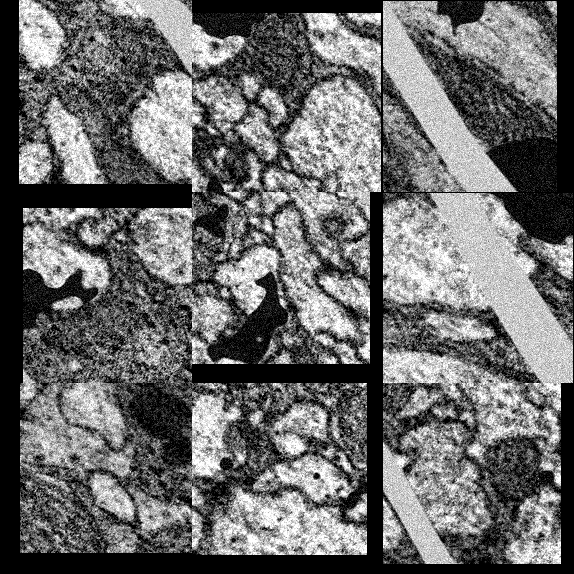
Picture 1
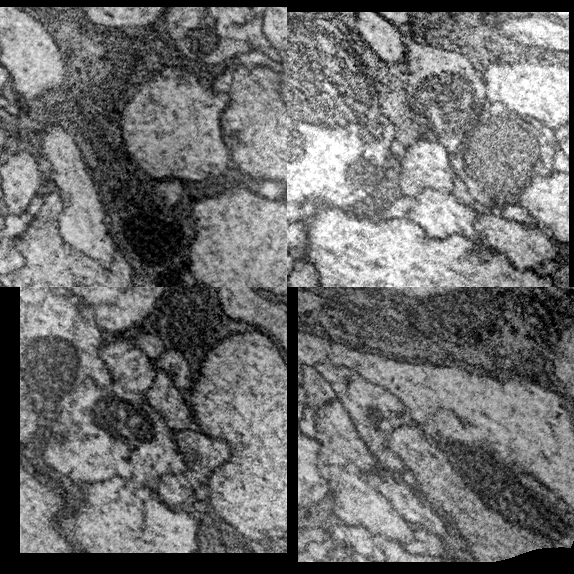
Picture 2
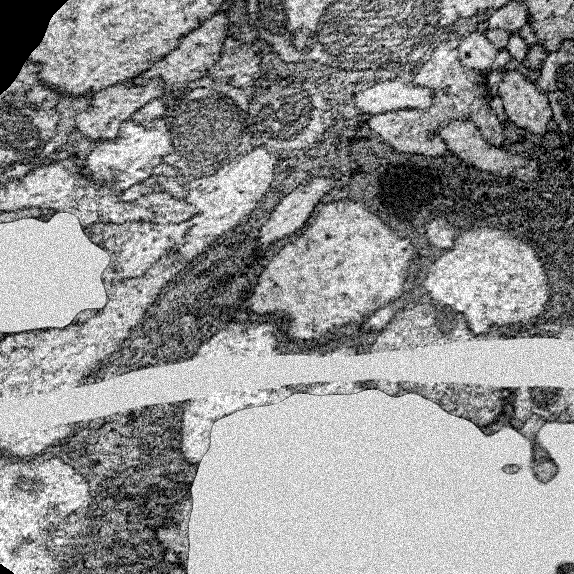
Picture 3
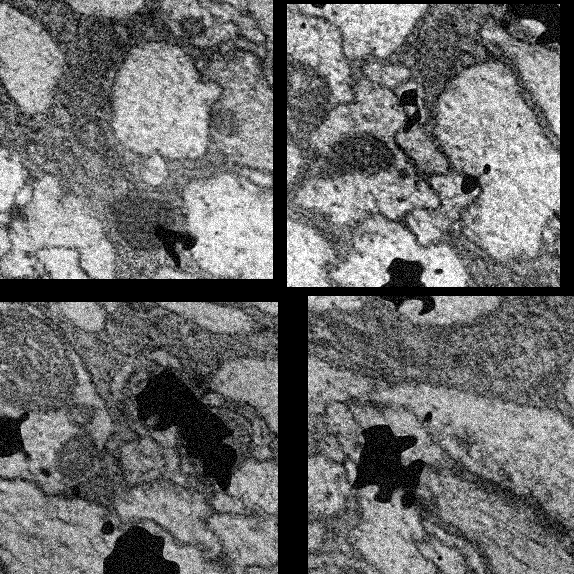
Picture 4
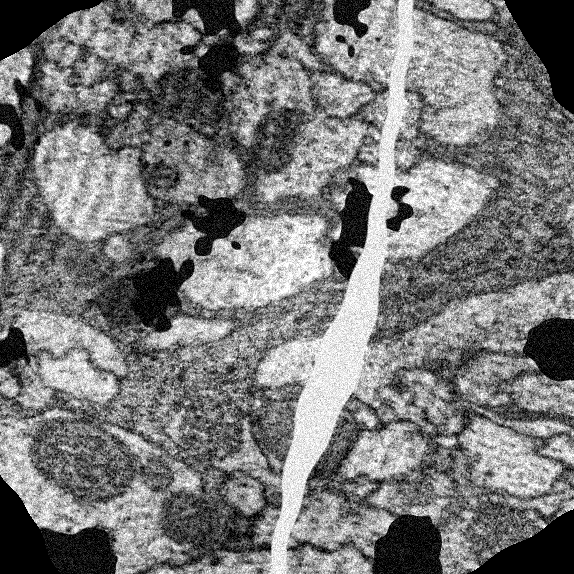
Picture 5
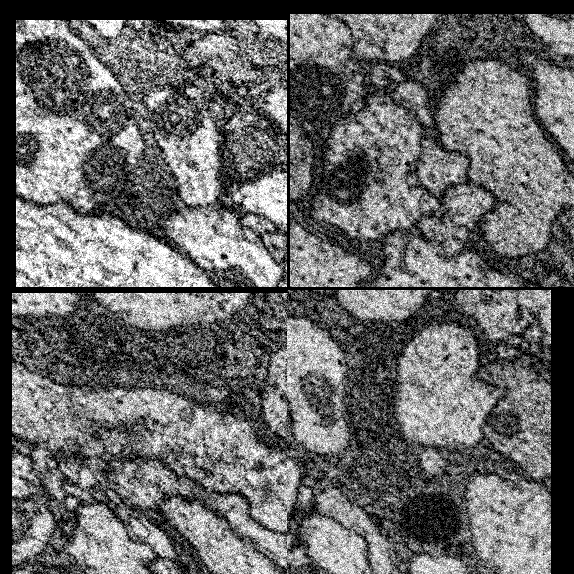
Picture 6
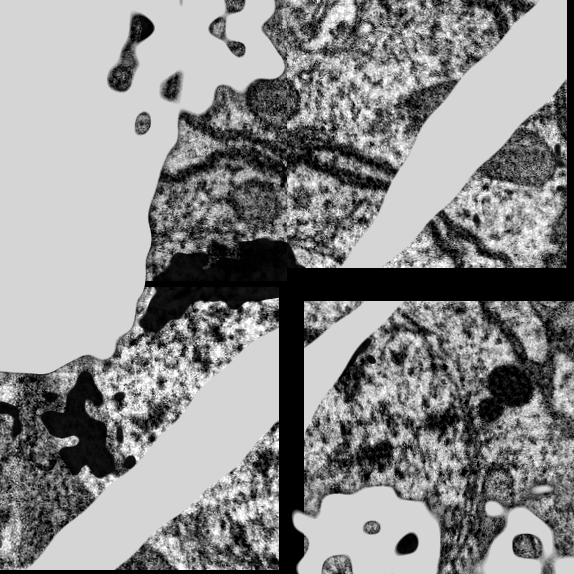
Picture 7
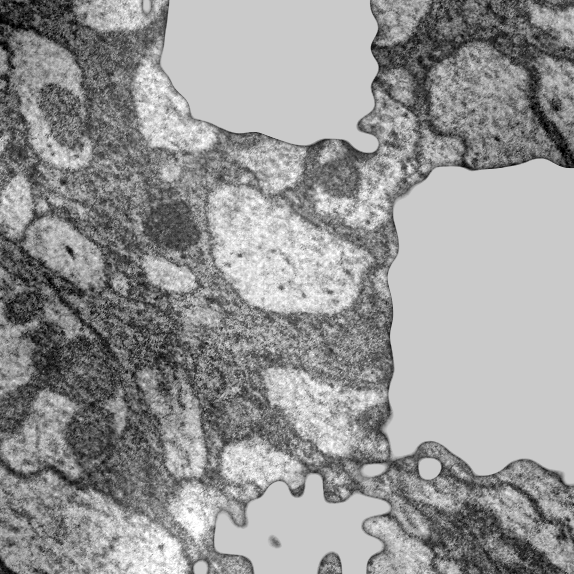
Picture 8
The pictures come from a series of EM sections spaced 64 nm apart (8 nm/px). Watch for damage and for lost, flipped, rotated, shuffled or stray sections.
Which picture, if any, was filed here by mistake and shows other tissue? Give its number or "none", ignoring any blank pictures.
7

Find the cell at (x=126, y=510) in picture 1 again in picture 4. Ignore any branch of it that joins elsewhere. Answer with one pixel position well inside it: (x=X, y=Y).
(x=64, y=267)

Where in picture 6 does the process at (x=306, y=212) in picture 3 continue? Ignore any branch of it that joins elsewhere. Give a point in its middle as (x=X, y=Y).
(x=451, y=572)

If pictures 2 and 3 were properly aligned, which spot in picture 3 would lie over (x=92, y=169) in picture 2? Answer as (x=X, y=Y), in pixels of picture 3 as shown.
(x=499, y=185)

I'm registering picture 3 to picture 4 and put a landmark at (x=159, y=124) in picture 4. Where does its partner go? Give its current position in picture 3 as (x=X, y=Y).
(x=479, y=269)

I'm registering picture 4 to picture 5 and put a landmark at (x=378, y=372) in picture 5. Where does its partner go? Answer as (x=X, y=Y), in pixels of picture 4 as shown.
(x=329, y=402)

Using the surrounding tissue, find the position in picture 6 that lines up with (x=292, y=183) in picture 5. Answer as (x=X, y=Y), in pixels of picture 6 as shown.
(x=349, y=215)

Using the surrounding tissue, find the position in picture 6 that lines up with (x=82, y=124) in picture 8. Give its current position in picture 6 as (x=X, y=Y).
(x=345, y=414)

